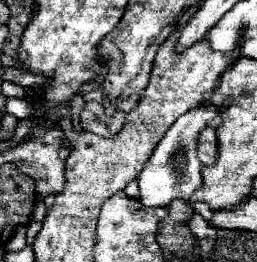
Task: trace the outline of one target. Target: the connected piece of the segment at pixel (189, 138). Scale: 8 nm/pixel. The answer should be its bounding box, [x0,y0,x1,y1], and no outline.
[138,100,232,222]

